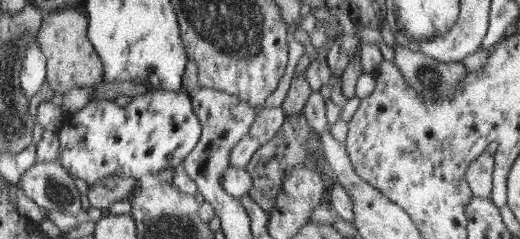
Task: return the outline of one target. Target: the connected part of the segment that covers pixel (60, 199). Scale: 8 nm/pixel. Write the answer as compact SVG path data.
M35 162L19 178L17 186L27 196L29 196L39 207L48 211L60 211L67 214L76 215L81 208L81 200L76 193L72 175L57 162Z

